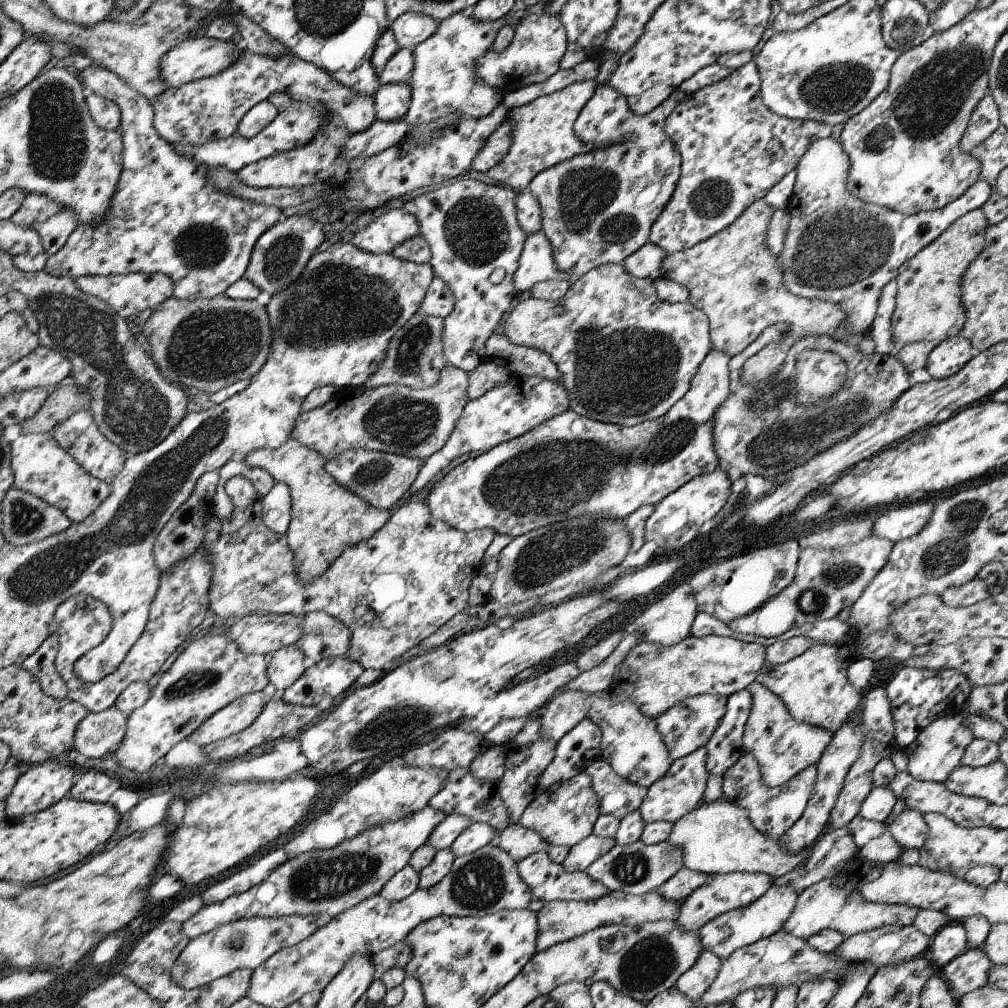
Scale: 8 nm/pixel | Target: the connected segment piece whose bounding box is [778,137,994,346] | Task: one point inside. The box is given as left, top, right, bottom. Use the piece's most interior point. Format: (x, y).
(841, 249)

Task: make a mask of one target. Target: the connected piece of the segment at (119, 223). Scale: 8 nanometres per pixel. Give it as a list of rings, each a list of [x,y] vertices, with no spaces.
[[[93,62],[80,73],[80,78],[94,93],[119,103],[123,110],[121,130],[126,142],[125,169],[113,202],[113,213],[108,213],[107,219],[101,223],[80,225],[68,244],[58,254],[51,255],[46,272],[75,279],[83,276],[164,273],[172,279],[173,296],[179,299],[212,298],[225,293],[236,281],[245,277],[255,245],[267,230],[280,222],[281,208],[247,201],[218,191],[208,184],[205,176],[208,165],[196,164],[195,160],[179,155],[171,143],[157,133],[152,104],[119,74]]]

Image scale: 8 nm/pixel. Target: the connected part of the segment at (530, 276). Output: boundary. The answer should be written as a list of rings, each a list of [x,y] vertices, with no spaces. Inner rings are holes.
[[[540,230],[528,235],[518,272],[515,273],[515,289],[518,293],[528,292],[537,283],[548,279],[566,279],[570,283],[576,280],[556,268],[550,241]]]

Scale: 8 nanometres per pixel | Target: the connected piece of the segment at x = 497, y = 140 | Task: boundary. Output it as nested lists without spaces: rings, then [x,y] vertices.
[[[503,121],[503,126],[491,135],[491,138],[485,138],[487,144],[476,158],[472,165],[476,167],[478,172],[486,172],[495,164],[498,164],[507,154],[511,146],[511,126],[509,121]]]

